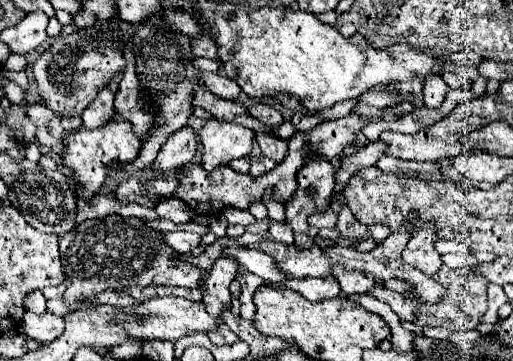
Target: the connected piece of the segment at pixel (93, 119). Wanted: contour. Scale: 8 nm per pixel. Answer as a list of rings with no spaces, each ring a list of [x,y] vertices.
[[[101,90],[101,94],[97,94],[97,98],[85,108],[83,112],[83,126],[89,128],[89,130],[97,130],[101,126],[105,126],[113,114],[115,114],[115,108],[113,108],[113,102],[115,102],[115,96],[111,90]]]

